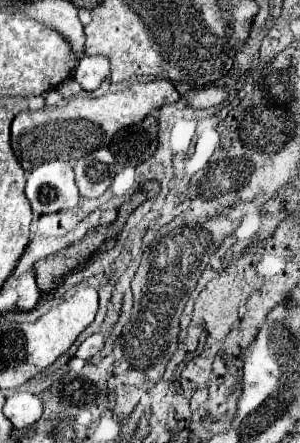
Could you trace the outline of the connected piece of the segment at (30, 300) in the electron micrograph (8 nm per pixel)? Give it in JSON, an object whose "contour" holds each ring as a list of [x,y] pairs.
{"contour":[[[29,271],[19,277],[17,285],[17,309],[31,311],[39,301],[39,289],[35,285],[35,273]]]}

